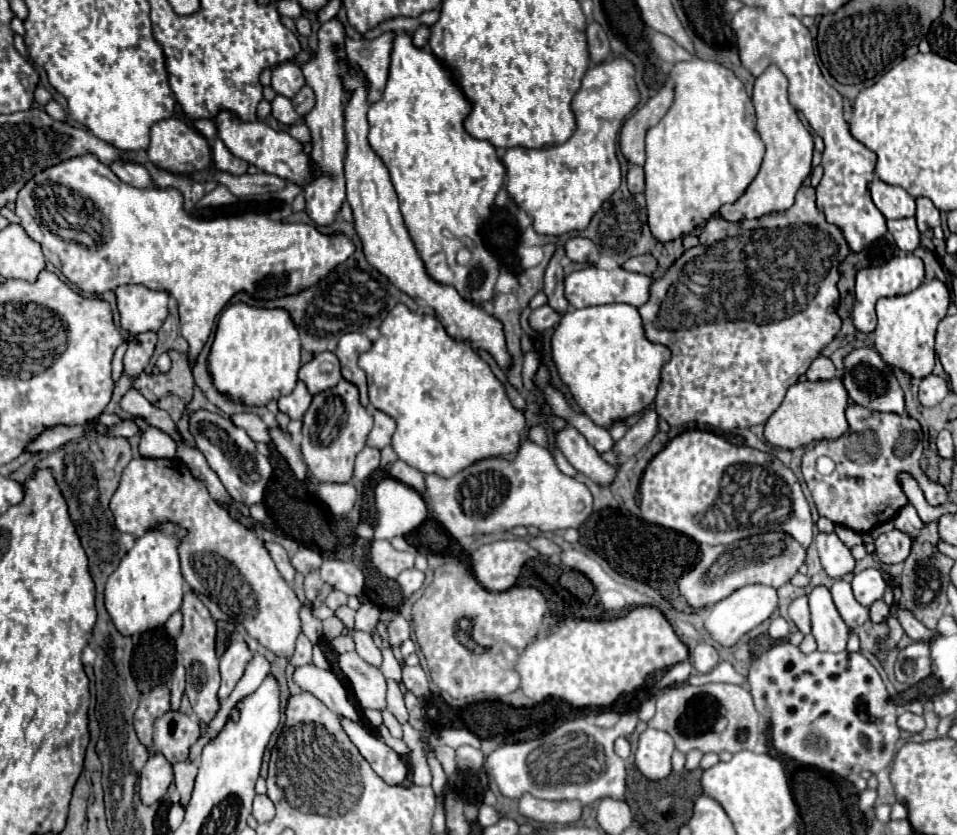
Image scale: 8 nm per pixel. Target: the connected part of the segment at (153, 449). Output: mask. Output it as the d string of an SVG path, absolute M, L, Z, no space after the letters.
M147 427L141 433L141 443L139 443L139 453L141 457L151 457L151 459L173 459L175 457L175 441L161 429L157 427Z

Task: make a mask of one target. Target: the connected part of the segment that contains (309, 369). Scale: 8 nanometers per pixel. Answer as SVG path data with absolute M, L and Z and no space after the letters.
M331 351L317 353L309 363L299 369L299 379L307 385L311 395L317 395L329 387L335 387L341 381L341 367L339 359Z

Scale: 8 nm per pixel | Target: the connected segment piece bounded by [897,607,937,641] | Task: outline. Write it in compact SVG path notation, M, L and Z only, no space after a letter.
M897 607L897 619L899 619L901 627L905 629L905 633L907 633L911 639L915 639L915 641L937 639L937 633L931 631L931 629L927 629L925 625L921 625L921 623L915 619L913 611L903 609L903 607Z

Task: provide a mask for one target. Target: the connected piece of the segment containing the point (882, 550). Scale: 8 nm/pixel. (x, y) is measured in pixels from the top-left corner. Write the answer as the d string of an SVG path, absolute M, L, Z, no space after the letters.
M891 529L875 539L875 553L881 563L901 563L911 551L911 537L903 531Z

